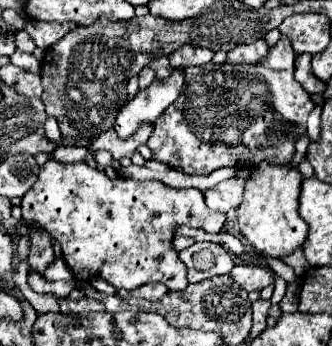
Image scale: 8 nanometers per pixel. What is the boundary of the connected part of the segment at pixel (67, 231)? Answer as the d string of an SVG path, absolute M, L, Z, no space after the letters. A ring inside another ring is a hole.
M50 160L38 172L38 182L34 182L32 190L22 196L22 218L26 222L34 222L50 232L54 240L60 242L62 254L66 264L70 266L76 280L90 282L94 278L104 278L116 290L134 290L130 282L148 284L148 282L162 282L170 290L182 290L188 286L186 280L186 266L180 262L178 252L172 248L174 226L190 226L202 228L210 234L218 234L226 224L226 214L214 212L206 206L204 194L196 188L178 190L170 188L162 182L138 182L138 180L124 180L114 178L110 180L102 170L92 168L88 164L62 164Z

